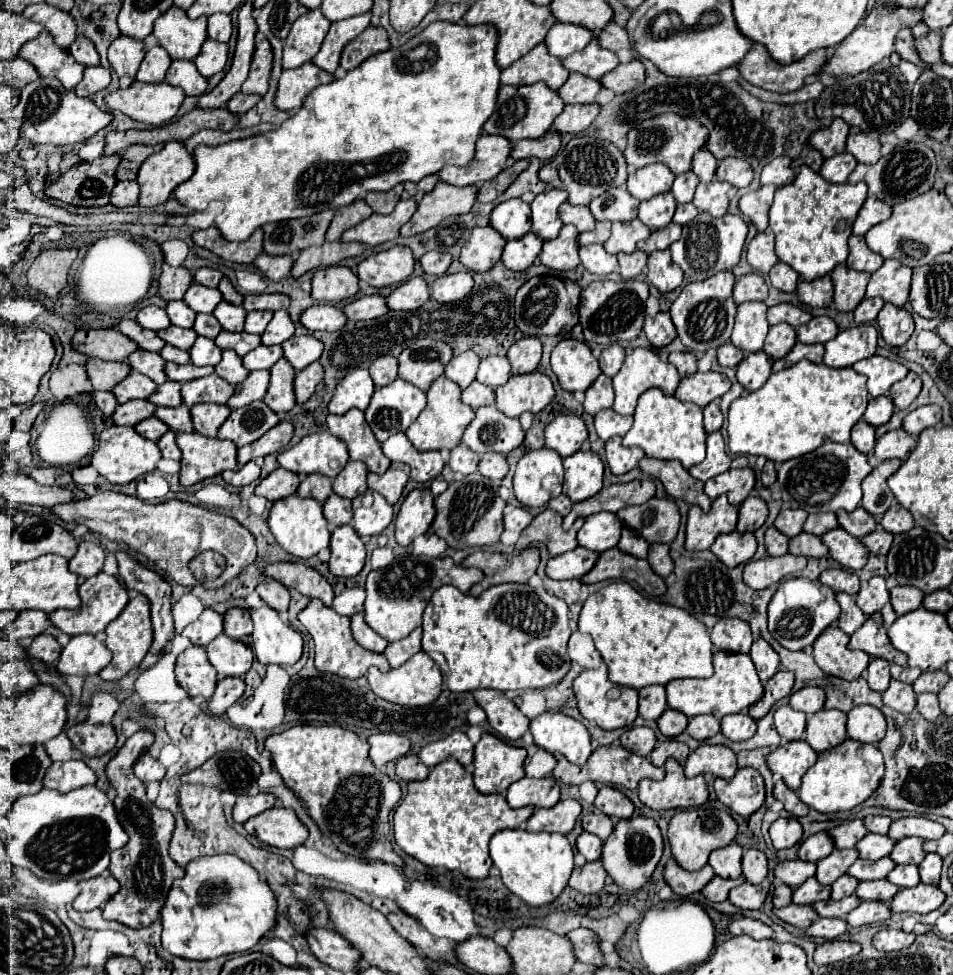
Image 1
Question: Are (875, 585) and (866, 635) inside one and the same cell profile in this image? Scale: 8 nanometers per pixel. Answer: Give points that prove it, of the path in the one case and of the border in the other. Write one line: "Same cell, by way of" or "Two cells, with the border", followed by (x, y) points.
Two cells, with the border (867, 616), (873, 615), (874, 613), (879, 613), (883, 617), (883, 624), (887, 628)

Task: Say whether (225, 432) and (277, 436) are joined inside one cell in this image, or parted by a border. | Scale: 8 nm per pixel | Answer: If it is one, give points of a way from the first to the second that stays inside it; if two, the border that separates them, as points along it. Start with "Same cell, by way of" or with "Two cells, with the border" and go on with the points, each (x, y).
Two cells, with the border (238, 448), (257, 441), (283, 419)

